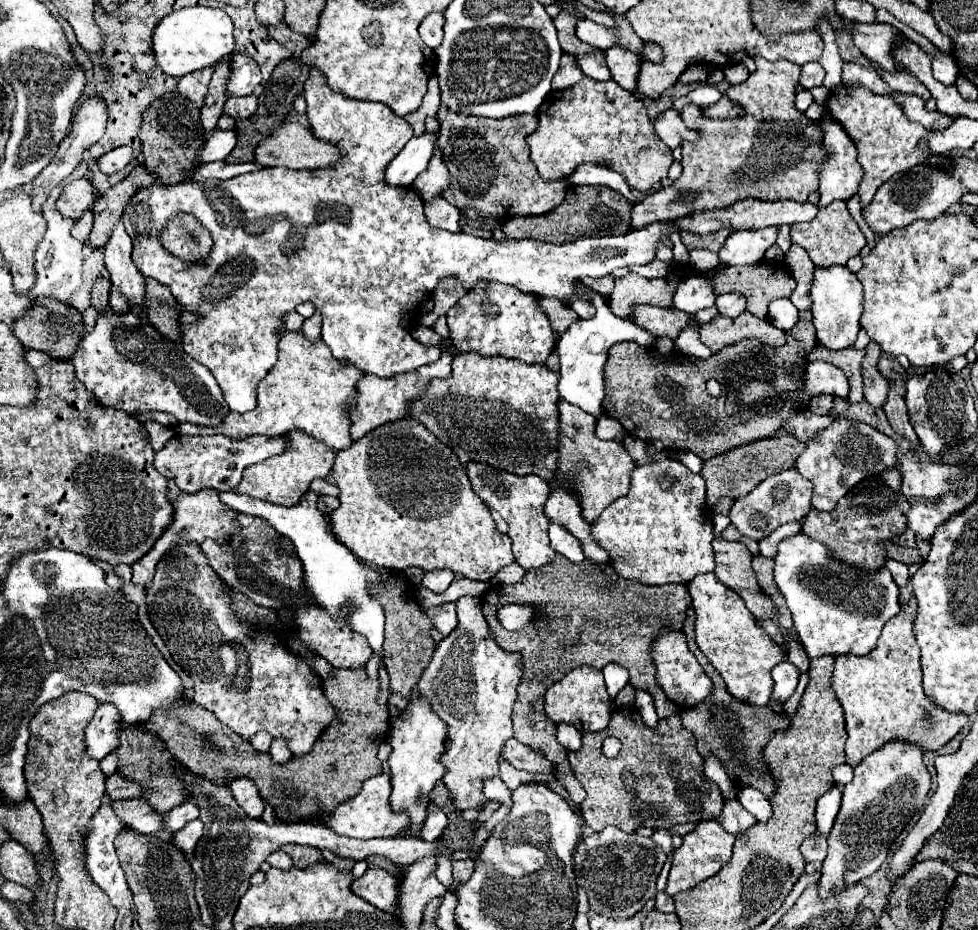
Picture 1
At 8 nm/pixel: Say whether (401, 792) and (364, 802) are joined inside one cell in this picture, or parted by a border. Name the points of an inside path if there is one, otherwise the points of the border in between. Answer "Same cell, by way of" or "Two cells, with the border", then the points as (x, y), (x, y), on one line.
Two cells, with the border (391, 775), (392, 793), (390, 802), (392, 808), (395, 811), (404, 811), (409, 814), (411, 829), (409, 829), (408, 832)

